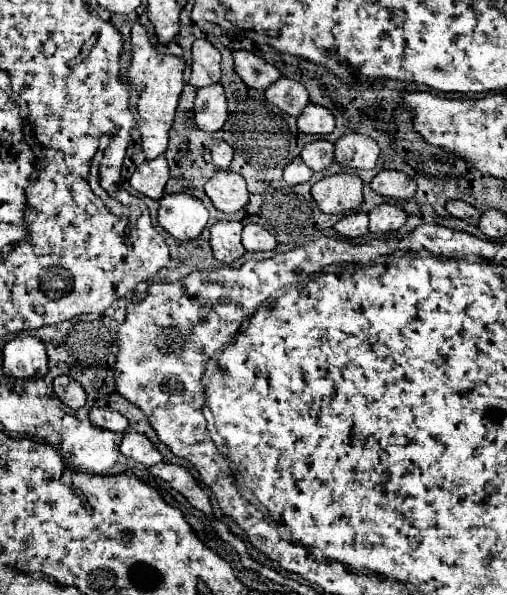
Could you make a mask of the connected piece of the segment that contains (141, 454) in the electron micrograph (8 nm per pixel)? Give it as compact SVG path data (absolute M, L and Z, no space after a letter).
M130 431L124 433L120 451L122 451L122 455L132 457L134 461L138 461L146 467L152 467L162 461L162 453L154 447L154 443L150 439L146 439L140 433L130 433Z

